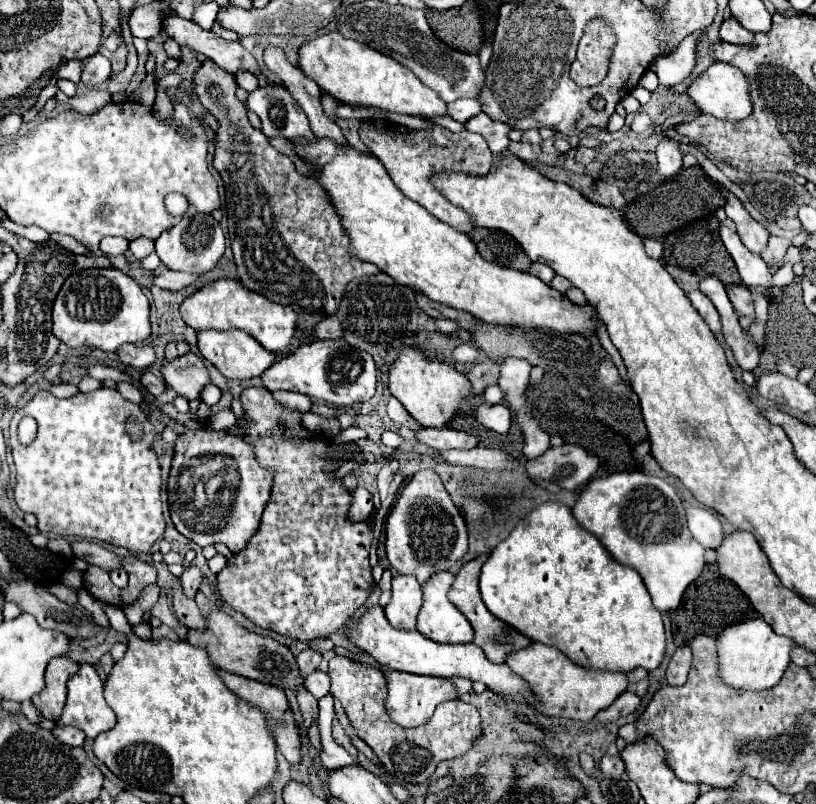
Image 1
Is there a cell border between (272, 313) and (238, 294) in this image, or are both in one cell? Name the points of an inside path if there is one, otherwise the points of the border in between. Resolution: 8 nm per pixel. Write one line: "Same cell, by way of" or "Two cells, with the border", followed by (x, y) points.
Same cell, by way of (254, 312)

